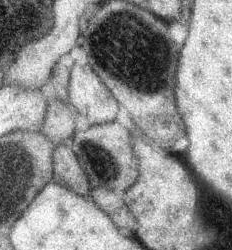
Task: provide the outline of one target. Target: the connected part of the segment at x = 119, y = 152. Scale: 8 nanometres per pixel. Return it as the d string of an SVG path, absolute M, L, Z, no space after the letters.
M107 123L91 127L87 131L79 131L73 137L71 147L75 149L85 171L89 173L93 189L111 189L125 195L141 179L141 159L137 157L137 151L133 147L133 131L119 123Z

